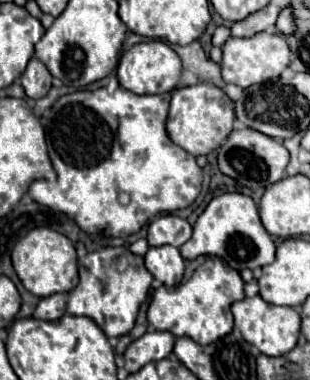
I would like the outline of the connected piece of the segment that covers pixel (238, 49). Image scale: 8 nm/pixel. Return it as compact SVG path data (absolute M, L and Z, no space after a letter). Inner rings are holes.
M261 31L251 37L229 37L227 43L223 45L223 61L221 61L221 73L225 83L235 83L243 89L263 83L267 79L277 79L285 67L289 65L291 59L291 49L287 41L271 31Z

